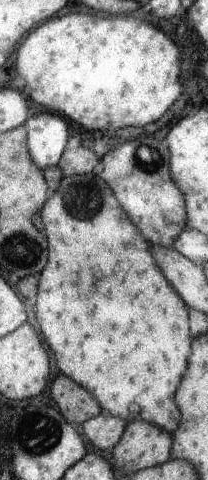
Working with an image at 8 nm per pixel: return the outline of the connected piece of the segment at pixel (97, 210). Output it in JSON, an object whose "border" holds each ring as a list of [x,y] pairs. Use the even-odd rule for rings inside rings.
{"border":[[[93,173],[86,175],[63,177],[58,189],[51,193],[49,200],[43,205],[43,224],[47,234],[51,234],[51,262],[47,262],[47,270],[39,274],[39,292],[37,292],[37,302],[35,302],[35,314],[37,314],[37,324],[43,334],[47,334],[47,342],[51,342],[51,350],[55,350],[55,364],[63,374],[69,378],[75,378],[75,382],[83,382],[87,390],[95,390],[95,398],[103,402],[103,410],[121,418],[131,420],[145,420],[145,422],[155,422],[157,426],[167,426],[167,430],[175,430],[181,422],[181,414],[177,410],[177,404],[173,400],[179,380],[187,372],[187,356],[191,352],[191,332],[189,332],[189,312],[187,304],[183,298],[171,288],[171,284],[165,280],[163,272],[159,270],[155,256],[151,252],[151,244],[143,234],[139,234],[139,226],[129,220],[127,214],[109,186],[103,179]]]}

